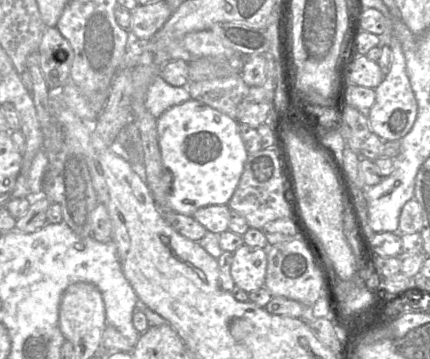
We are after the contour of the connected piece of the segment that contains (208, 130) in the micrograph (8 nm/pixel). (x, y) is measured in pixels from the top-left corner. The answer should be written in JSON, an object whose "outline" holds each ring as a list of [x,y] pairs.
{"outline":[[[190,99],[166,110],[157,118],[156,124],[163,167],[171,175],[168,208],[179,214],[193,216],[201,207],[228,204],[248,156],[238,130],[238,122],[208,105]]]}

